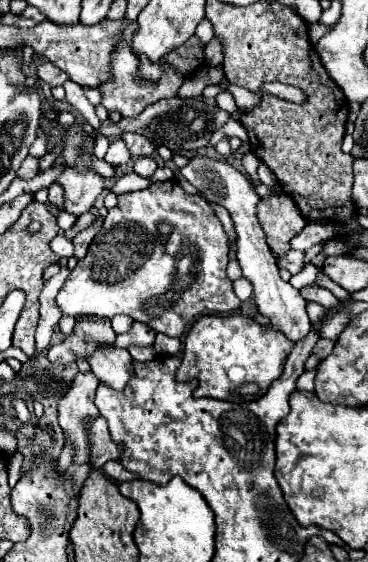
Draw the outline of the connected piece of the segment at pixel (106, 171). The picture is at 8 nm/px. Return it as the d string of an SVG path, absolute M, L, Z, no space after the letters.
M96 157L93 159L92 168L97 174L101 175L104 178L111 178L116 173L112 165Z

